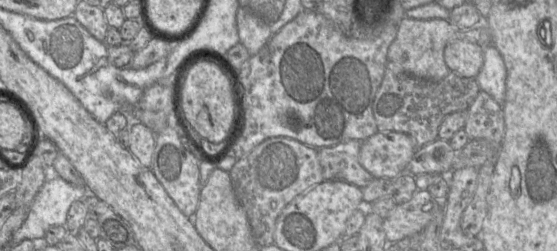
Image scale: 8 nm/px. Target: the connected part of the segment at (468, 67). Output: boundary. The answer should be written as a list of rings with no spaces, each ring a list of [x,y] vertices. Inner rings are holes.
[[[454,40],[444,49],[444,60],[450,71],[466,78],[475,78],[484,63],[483,47],[468,40]]]

